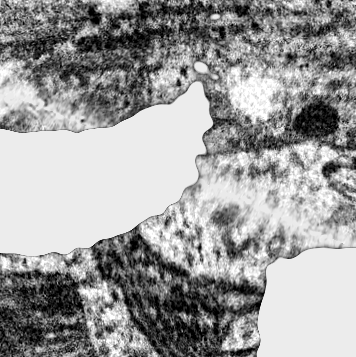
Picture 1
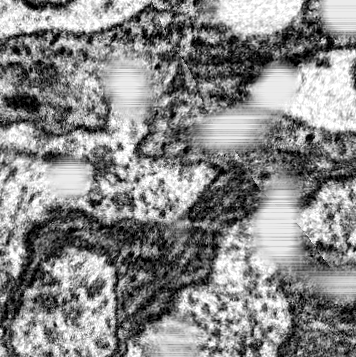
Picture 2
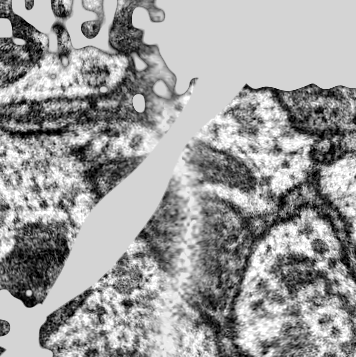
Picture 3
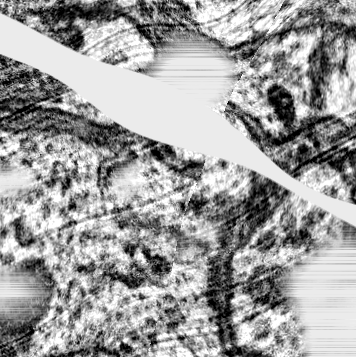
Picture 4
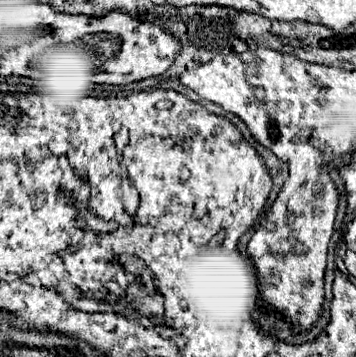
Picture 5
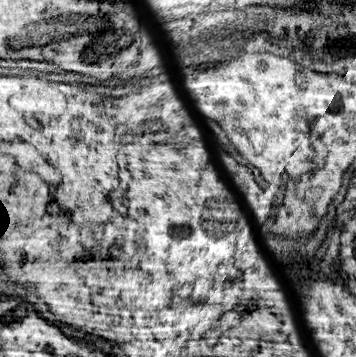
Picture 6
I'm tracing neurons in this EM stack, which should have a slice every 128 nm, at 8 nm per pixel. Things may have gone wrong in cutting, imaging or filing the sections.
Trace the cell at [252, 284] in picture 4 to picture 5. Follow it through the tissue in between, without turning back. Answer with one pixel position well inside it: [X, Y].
[306, 111]

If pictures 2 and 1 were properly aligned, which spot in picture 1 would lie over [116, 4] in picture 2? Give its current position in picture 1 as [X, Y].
[238, 10]

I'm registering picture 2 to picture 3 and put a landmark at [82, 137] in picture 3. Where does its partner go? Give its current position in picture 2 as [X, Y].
[266, 153]

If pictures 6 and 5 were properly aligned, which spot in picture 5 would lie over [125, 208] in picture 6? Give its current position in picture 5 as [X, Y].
[105, 213]

